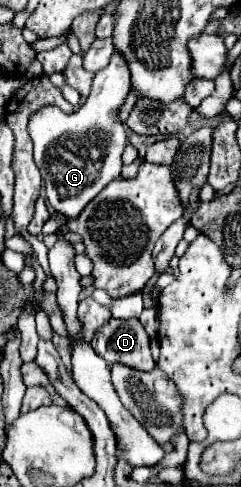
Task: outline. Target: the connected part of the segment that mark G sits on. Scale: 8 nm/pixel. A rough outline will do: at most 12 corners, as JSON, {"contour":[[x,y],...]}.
{"contour":[[114,53],[66,115],[28,121],[48,203],[76,219],[120,177],[130,89]]}

